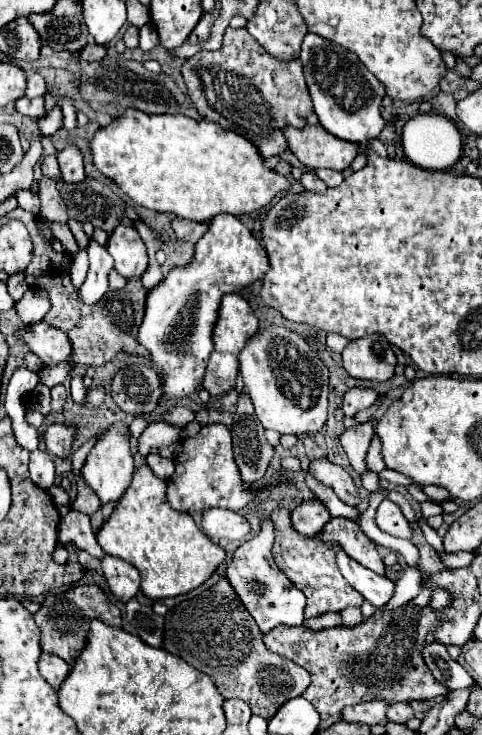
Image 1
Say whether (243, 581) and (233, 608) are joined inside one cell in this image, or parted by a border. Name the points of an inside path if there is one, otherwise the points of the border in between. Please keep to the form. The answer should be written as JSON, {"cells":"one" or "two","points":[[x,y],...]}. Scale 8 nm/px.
{"cells":"two","points":[[223,577],[226,577],[226,580],[232,585],[236,596],[240,598],[242,604],[250,613],[250,616],[254,618],[263,634]]}

